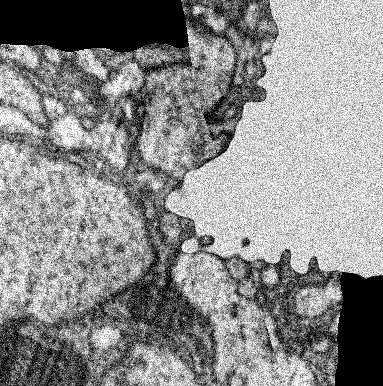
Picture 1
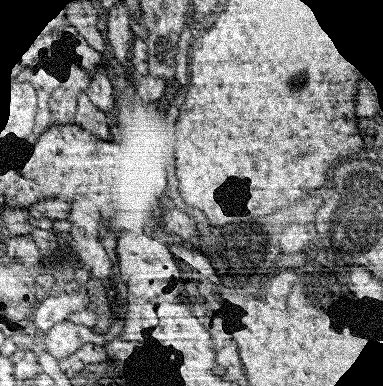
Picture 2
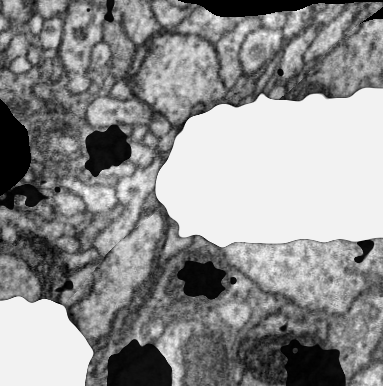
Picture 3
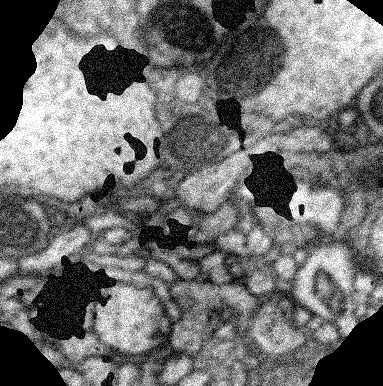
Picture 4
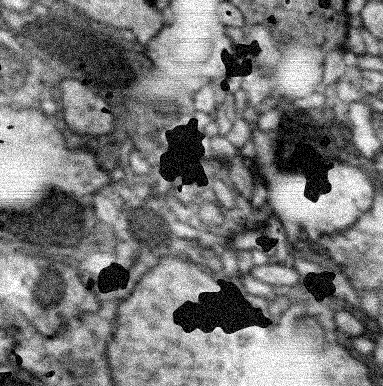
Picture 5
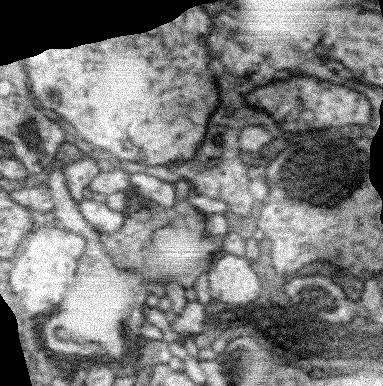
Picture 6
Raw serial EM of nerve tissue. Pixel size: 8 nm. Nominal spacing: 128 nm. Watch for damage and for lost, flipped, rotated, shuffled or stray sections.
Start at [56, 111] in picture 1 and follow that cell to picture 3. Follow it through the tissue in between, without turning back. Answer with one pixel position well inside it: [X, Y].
[331, 35]

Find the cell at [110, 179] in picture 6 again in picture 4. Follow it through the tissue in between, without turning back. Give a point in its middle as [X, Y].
[63, 245]

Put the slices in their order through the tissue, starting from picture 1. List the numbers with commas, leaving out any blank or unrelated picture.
1, 2, 3, 4, 5, 6

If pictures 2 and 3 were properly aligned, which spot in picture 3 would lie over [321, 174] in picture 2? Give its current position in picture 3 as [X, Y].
[298, 293]

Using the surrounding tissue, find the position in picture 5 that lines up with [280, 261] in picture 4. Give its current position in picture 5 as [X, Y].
[204, 90]

